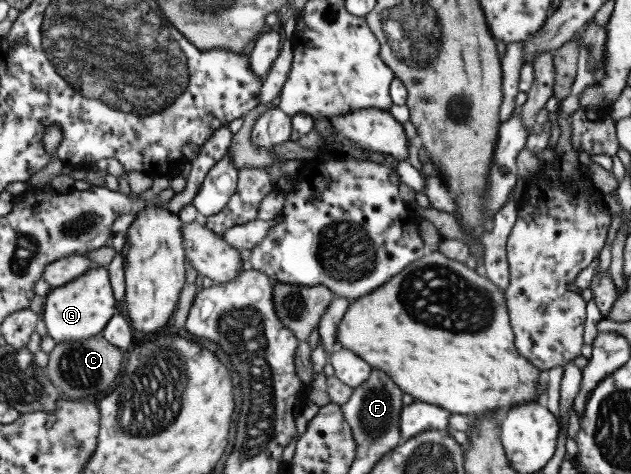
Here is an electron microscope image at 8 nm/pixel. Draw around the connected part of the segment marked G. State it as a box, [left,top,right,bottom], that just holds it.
[42,266,121,342]

